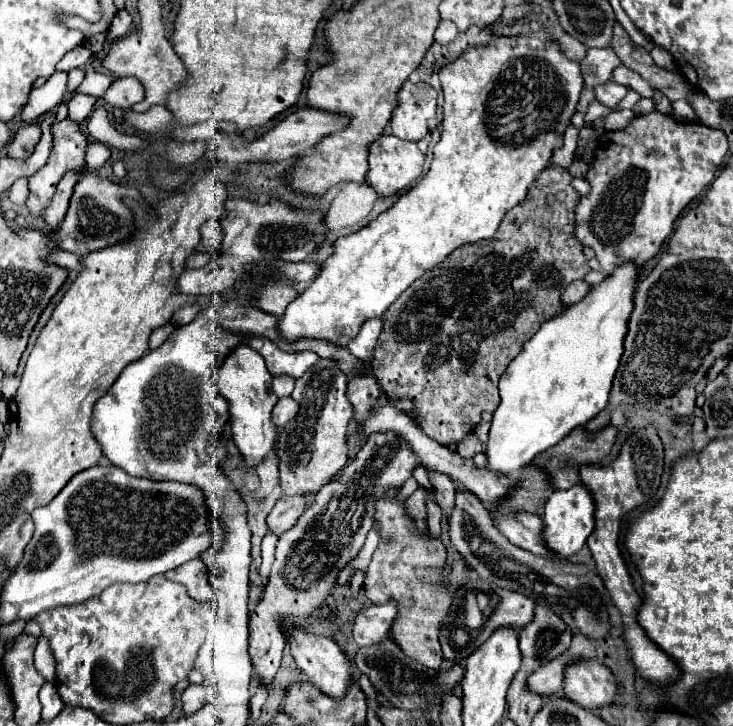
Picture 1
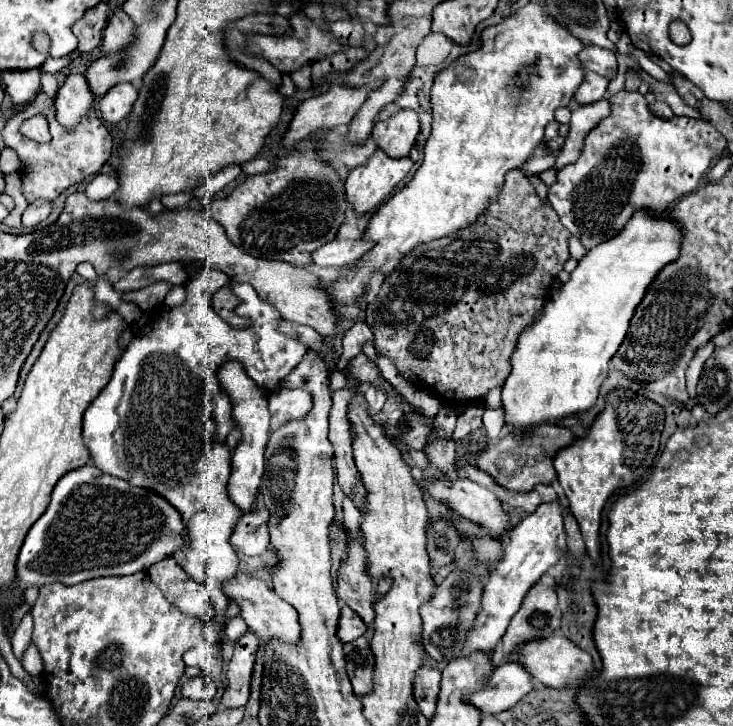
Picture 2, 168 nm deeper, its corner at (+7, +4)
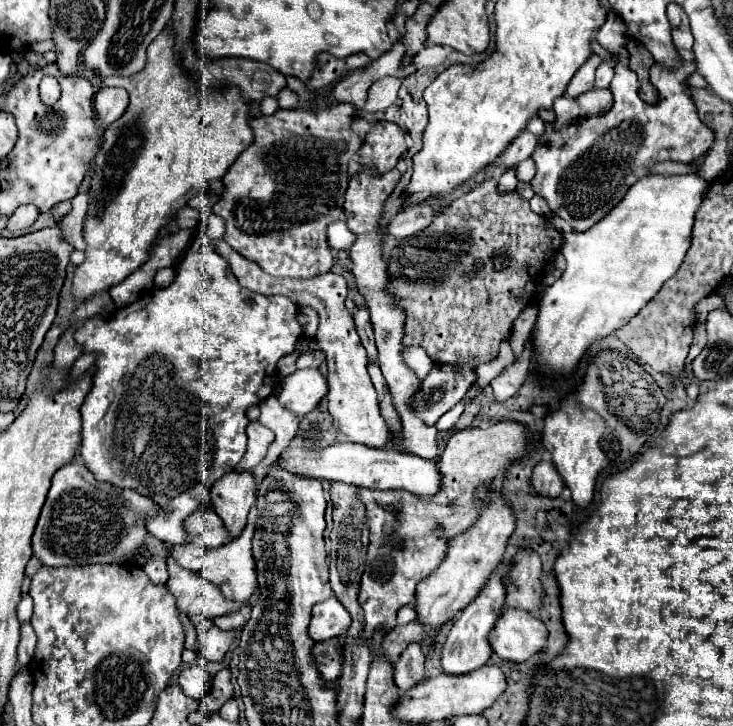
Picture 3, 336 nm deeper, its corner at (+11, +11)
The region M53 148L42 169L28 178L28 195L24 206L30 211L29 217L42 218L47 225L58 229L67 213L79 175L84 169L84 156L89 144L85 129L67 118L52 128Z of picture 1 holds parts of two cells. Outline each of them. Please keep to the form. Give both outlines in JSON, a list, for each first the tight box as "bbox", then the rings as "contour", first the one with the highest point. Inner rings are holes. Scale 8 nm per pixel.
[{"bbox":[24,118,89,218],"contour":[[[66,118],[52,128],[52,133],[53,148],[47,163],[42,169],[39,169],[28,178],[28,195],[24,206],[30,211],[29,217],[42,218],[52,195],[55,194],[59,180],[63,178],[67,170],[84,169],[84,156],[86,147],[89,144],[88,134],[86,134],[85,129]]]},{"bbox":[42,170,82,229],"contour":[[[67,170],[63,178],[59,180],[55,194],[52,195],[52,199],[42,215],[42,219],[47,225],[56,229],[61,226],[69,207],[74,186],[78,183],[77,180],[81,173],[82,170]]]}]

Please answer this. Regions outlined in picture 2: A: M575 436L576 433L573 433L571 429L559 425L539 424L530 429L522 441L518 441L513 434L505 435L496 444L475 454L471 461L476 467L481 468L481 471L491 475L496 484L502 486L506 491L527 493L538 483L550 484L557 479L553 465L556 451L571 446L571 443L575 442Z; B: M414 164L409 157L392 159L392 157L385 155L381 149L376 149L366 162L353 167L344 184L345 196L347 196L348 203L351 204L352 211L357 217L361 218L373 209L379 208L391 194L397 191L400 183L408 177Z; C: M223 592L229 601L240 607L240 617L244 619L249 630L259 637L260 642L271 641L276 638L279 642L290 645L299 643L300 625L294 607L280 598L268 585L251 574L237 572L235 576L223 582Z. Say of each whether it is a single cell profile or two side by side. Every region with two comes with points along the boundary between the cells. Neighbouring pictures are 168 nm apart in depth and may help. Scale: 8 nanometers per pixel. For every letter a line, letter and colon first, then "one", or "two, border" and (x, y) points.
A: one
B: one
C: one

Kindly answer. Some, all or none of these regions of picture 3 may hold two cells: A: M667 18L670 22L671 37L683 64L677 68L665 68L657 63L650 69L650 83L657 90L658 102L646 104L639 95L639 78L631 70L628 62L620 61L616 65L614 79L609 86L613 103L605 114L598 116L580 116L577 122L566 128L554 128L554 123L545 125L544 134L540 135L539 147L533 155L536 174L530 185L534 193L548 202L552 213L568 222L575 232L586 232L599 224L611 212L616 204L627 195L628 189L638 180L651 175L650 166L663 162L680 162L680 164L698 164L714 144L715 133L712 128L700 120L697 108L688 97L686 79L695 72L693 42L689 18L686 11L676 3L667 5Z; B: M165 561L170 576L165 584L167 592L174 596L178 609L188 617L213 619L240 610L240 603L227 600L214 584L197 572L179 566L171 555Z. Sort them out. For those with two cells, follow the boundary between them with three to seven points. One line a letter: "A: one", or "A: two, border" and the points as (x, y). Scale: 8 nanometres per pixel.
A: one
B: one

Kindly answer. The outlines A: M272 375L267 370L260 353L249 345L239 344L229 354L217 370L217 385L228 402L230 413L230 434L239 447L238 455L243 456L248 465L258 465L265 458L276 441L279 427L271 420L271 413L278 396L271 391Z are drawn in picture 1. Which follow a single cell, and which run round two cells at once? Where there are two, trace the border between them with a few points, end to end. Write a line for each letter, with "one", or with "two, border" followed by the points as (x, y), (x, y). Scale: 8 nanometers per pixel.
A: one

